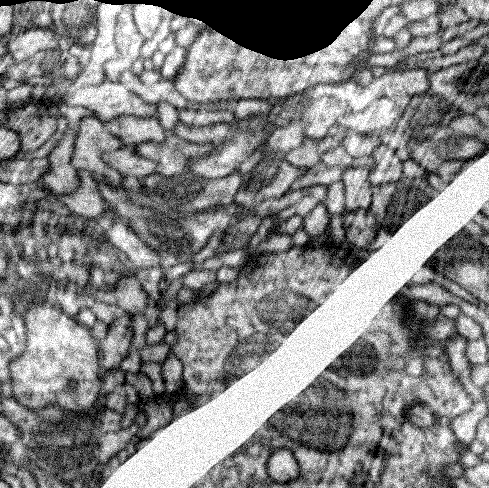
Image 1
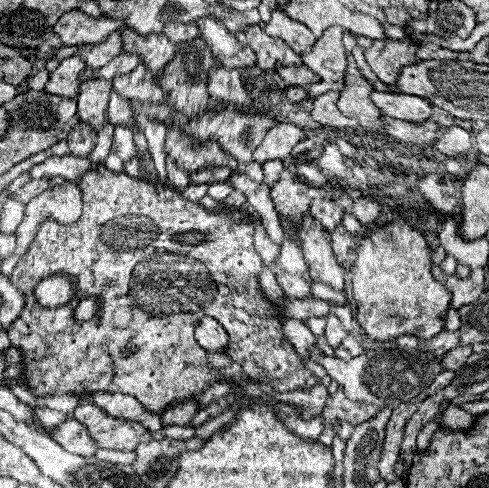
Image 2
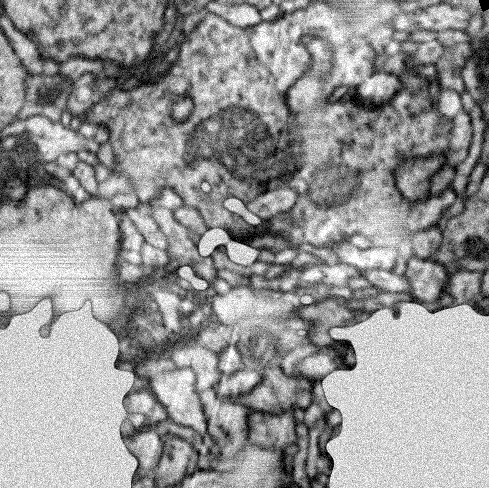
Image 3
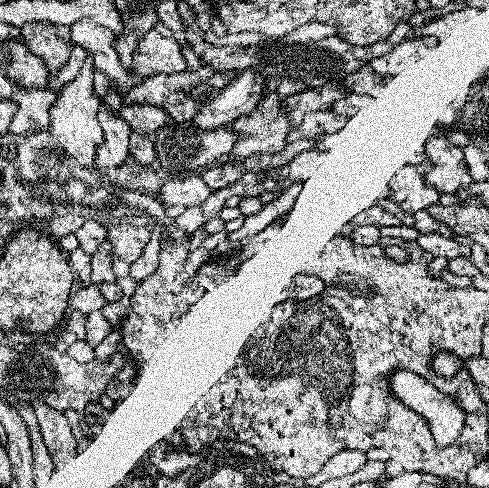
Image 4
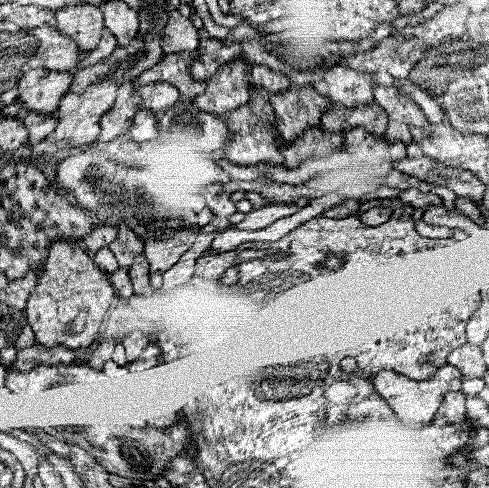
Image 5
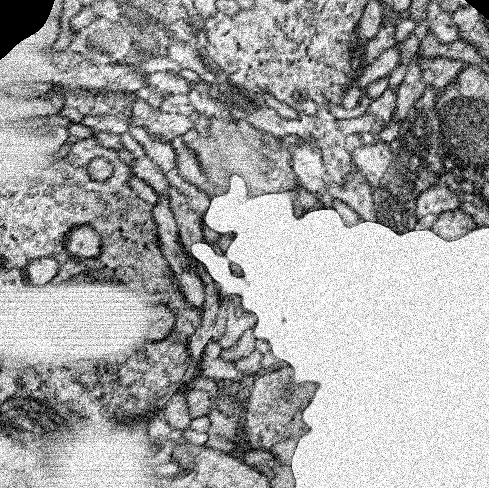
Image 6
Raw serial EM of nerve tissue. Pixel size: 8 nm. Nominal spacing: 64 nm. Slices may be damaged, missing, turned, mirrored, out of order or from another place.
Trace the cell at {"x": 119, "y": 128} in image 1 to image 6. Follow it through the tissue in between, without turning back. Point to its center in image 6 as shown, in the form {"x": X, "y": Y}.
{"x": 372, "y": 163}

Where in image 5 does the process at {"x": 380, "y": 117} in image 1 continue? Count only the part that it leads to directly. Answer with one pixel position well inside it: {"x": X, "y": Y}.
{"x": 394, "y": 56}

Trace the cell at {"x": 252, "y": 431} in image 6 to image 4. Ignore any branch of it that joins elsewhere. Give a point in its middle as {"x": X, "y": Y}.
{"x": 32, "y": 285}

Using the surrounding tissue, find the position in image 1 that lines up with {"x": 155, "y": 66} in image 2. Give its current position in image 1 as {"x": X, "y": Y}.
{"x": 300, "y": 167}

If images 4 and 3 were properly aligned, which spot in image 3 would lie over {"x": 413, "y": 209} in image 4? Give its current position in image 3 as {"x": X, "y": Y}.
{"x": 414, "y": 262}

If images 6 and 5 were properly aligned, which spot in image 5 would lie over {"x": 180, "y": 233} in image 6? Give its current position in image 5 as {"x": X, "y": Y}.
{"x": 274, "y": 221}

